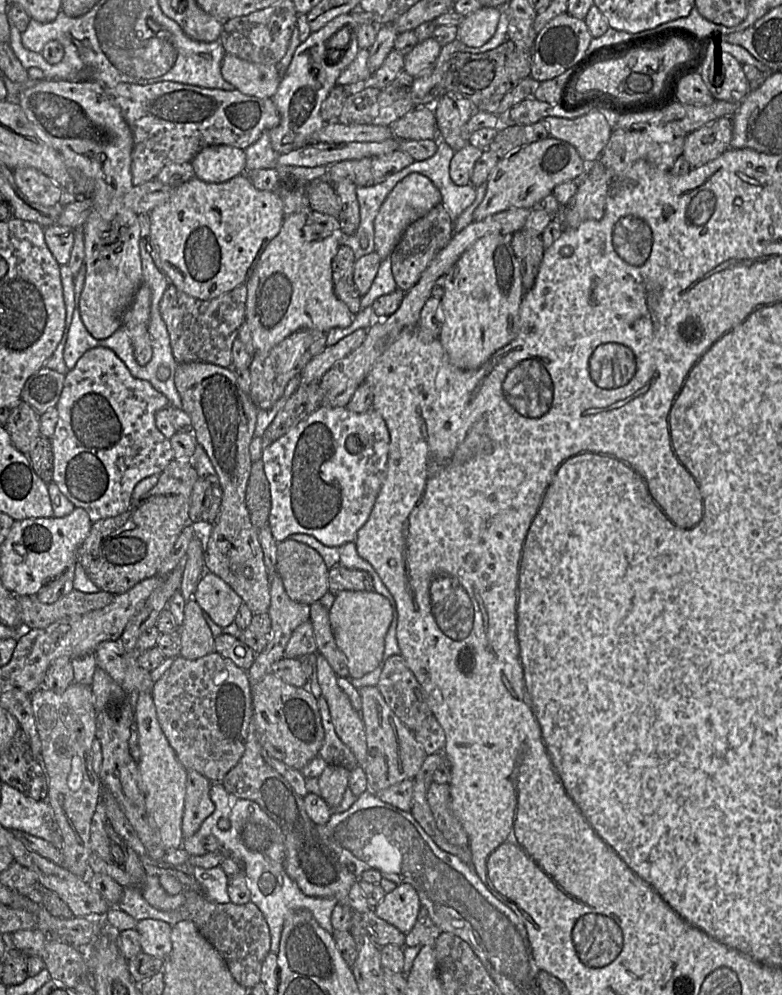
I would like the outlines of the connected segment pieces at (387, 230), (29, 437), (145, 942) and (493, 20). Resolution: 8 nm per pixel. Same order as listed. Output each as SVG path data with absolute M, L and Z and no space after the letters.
M411 173L398 182L382 203L374 221L375 251L380 258L390 257L406 228L441 202L442 196L438 188L428 177L420 173Z
M21 401L10 410L5 429L17 450L29 454L40 435L40 414Z
M156 919L139 920L135 929L140 934L141 951L159 958L169 955L172 950L172 925Z
M481 7L465 16L457 39L467 47L483 46L495 33L503 8Z

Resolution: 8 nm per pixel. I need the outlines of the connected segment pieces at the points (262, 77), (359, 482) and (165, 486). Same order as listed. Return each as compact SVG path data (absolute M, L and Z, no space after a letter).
M228 53L223 58L221 74L235 89L258 98L273 98L281 82L276 65L248 62Z
M320 406L307 418L291 427L287 433L264 448L261 461L264 465L264 472L269 482L270 510L267 525L277 543L282 542L293 534L308 534L328 547L340 547L346 543L354 542L358 530L365 524L372 511L376 497L380 491L386 476L387 461L389 454L390 435L383 417L374 409L364 413L356 413L345 407Z
M173 459L159 474L157 484L140 498L133 499L124 512L92 523L88 536L78 550L78 562L100 590L112 595L122 594L137 583L158 574L182 529L189 522L191 494L197 479L192 460Z

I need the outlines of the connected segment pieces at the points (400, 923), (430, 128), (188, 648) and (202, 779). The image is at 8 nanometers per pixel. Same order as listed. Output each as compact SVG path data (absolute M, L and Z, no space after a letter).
M409 883L399 884L373 907L374 913L403 933L414 927L422 908L416 889Z
M432 106L415 107L389 125L393 138L399 140L439 140L439 130Z
M194 599L186 602L185 615L178 631L182 657L194 660L215 652L215 636L204 618L202 608Z
M195 770L187 772L182 831L184 839L197 833L203 821L215 810L210 798L212 781Z

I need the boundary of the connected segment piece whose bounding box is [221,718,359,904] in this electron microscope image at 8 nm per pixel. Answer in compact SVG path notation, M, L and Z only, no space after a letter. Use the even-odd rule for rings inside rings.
M254 718L250 724L245 752L236 766L221 783L228 793L256 802L261 809L281 828L284 834L284 868L307 896L334 898L345 904L352 886L359 880L338 854L320 837L317 824L310 819L304 799L297 794L289 782L267 762L267 754L258 741Z

